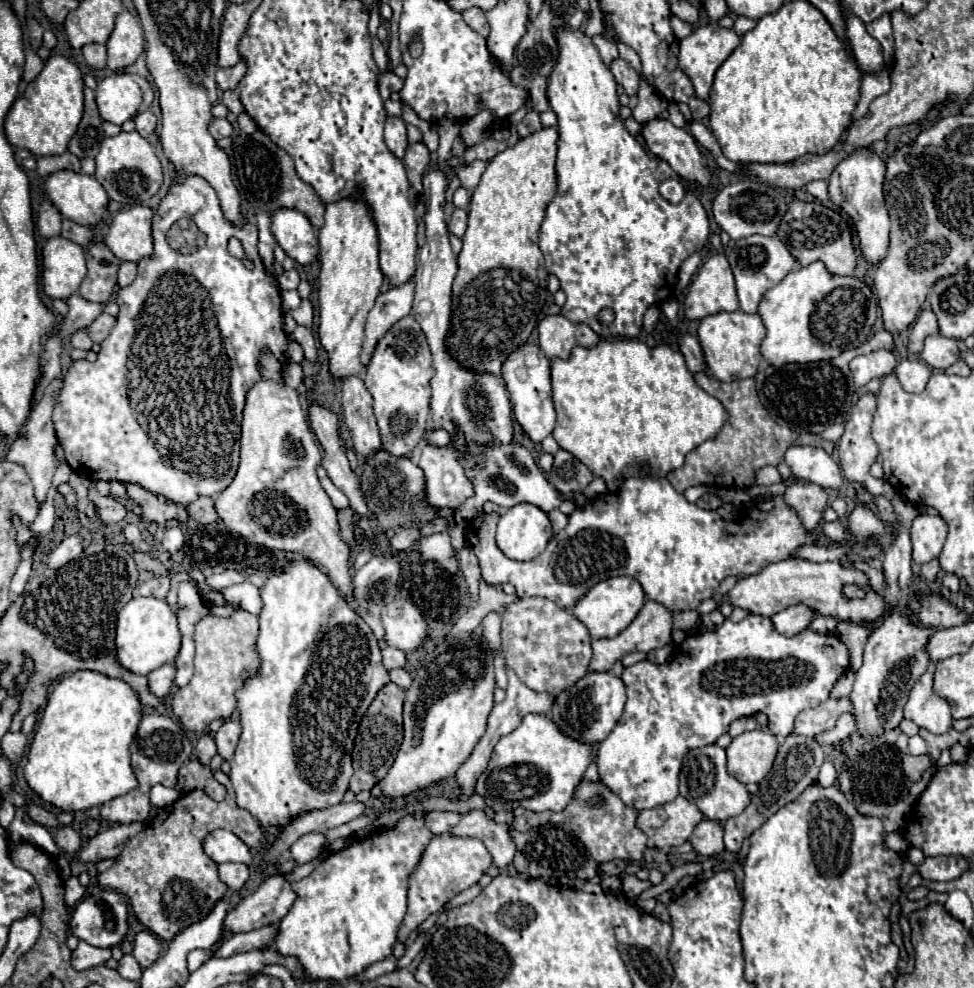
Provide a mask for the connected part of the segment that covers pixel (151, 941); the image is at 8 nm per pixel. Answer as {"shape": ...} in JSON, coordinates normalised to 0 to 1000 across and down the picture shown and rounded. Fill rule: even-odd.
{"shape":[[[142,943],[138,949],[138,966],[136,966],[146,980],[154,978],[164,968],[164,953],[156,943]]]}

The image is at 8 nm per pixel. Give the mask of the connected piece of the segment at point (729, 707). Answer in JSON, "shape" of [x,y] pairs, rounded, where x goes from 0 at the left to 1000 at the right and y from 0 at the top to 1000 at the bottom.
{"shape":[[[770,621],[762,630],[743,628],[733,638],[715,640],[704,644],[694,656],[686,672],[669,672],[659,668],[651,674],[641,676],[639,690],[643,694],[643,715],[632,737],[614,759],[614,781],[616,789],[630,800],[639,812],[647,818],[661,820],[680,816],[696,806],[696,781],[704,757],[719,757],[733,753],[735,747],[747,741],[752,729],[762,725],[774,725],[778,721],[789,725],[791,741],[807,747],[813,741],[815,727],[825,717],[838,717],[848,711],[854,694],[871,676],[871,658],[856,642],[838,642],[823,638],[809,646],[795,638],[795,632],[786,623]]]}

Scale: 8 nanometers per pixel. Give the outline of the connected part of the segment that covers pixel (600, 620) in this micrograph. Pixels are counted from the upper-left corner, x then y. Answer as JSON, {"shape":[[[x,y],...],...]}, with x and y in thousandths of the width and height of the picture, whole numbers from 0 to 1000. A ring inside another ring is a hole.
{"shape":[[[634,583],[634,585],[618,587],[610,595],[606,595],[606,599],[602,599],[602,603],[598,603],[593,611],[589,611],[587,619],[604,636],[608,646],[628,646],[634,640],[639,640],[639,636],[643,636],[647,628],[651,628],[651,623],[657,619],[661,609],[663,603],[655,587],[645,583]]]}

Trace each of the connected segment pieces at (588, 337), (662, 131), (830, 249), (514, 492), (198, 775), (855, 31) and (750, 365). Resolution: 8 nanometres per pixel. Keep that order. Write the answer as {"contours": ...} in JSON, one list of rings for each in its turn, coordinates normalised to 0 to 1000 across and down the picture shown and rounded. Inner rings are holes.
{"contours":[[[[577,318],[561,320],[552,328],[552,348],[563,362],[581,364],[591,348],[606,352],[614,348],[614,344],[616,342],[602,328],[589,328]]],[[[671,119],[659,126],[657,138],[665,152],[684,162],[700,180],[727,188],[729,174],[725,170],[725,162],[713,138],[704,130],[694,130],[688,121]]],[[[815,202],[809,209],[807,219],[803,219],[803,227],[799,229],[797,237],[807,247],[807,251],[819,263],[821,269],[830,269],[830,267],[842,263],[848,267],[850,275],[854,275],[854,277],[860,277],[860,279],[875,279],[877,277],[879,255],[875,251],[873,227],[862,215],[850,211],[842,204]]],[[[437,433],[435,437],[435,447],[439,451],[466,451],[466,453],[478,453],[470,455],[470,466],[478,478],[478,484],[487,490],[487,504],[483,504],[487,510],[476,514],[476,518],[468,518],[468,528],[470,530],[480,530],[485,524],[489,524],[495,518],[495,510],[499,506],[511,510],[513,514],[526,514],[534,508],[544,508],[552,512],[559,518],[567,518],[575,512],[577,504],[573,502],[573,496],[565,492],[556,476],[550,472],[550,466],[542,453],[538,453],[534,447],[526,445],[524,449],[515,447],[503,447],[503,449],[489,449],[489,447],[478,447],[476,437],[460,437],[456,433]]],[[[195,769],[195,771],[187,773],[187,777],[183,779],[181,802],[187,806],[187,804],[201,800],[201,798],[209,800],[222,812],[226,812],[232,806],[232,798],[218,787],[216,777],[207,775],[203,769]]],[[[869,14],[869,38],[885,73],[897,73],[908,65],[906,47],[889,32],[887,22],[877,14]]],[[[762,314],[737,316],[719,324],[717,328],[717,346],[721,348],[725,364],[725,381],[749,387],[758,383],[772,383],[782,364],[780,346],[786,340],[786,332],[778,318],[766,318]]]]}

